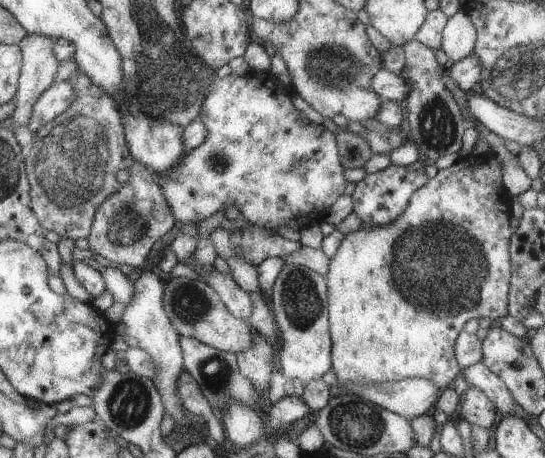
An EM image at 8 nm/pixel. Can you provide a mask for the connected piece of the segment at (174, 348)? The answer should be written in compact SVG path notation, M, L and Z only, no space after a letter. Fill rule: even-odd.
M143 271L141 276L134 281L134 293L131 300L124 308L124 315L120 322L116 325L118 334L121 335L130 347L137 347L146 350L153 359L154 365L157 367L157 376L154 378L156 387L160 390L164 409L169 413L176 422L176 427L186 429L185 426L185 410L182 408L182 400L177 392L177 379L183 372L184 360L183 351L180 345L181 336L175 330L173 324L169 320L163 306L163 292L165 292L165 284L163 280L155 274L155 271Z

